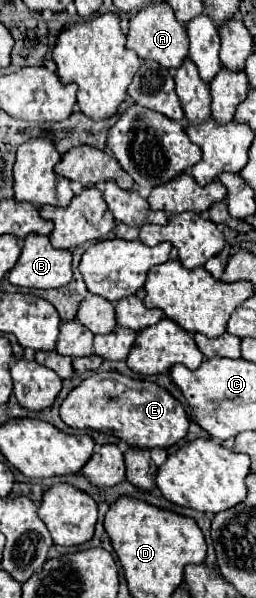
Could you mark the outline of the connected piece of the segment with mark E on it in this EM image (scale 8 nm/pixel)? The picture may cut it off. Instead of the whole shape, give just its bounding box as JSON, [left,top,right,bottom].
[61,372,189,448]

